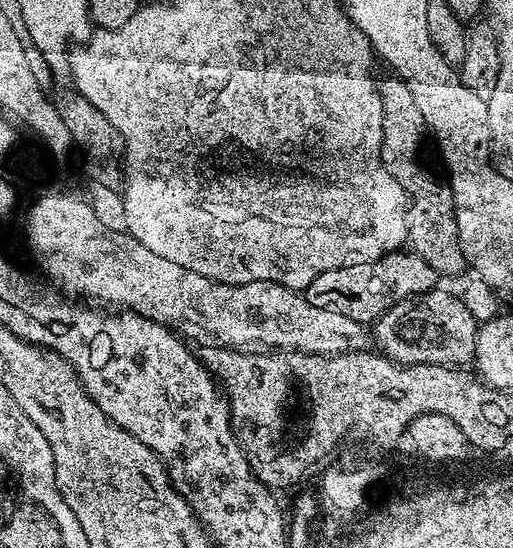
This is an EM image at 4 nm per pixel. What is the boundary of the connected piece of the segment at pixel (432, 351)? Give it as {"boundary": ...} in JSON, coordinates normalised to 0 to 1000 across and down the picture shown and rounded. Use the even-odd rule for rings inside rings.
{"boundary":[[[852,522],[813,540],[795,540],[735,578],[729,586],[729,620],[749,633],[743,635],[747,648],[776,664],[875,668],[910,666],[926,651],[932,589],[895,538],[879,540],[862,526]]]}

